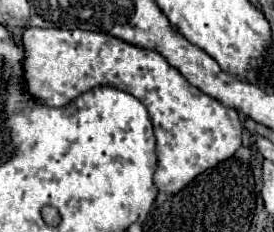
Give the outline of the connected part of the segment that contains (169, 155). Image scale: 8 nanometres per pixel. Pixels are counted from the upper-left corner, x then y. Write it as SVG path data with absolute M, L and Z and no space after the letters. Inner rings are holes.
M27 27L23 47L27 89L45 105L61 107L97 85L113 85L131 93L147 107L157 137L159 163L153 183L159 192L181 191L195 175L229 159L241 147L243 125L239 113L187 83L187 79L153 49L143 49L99 31L57 27Z

